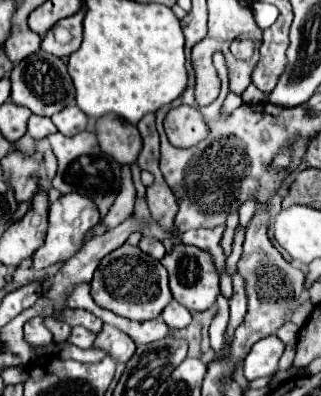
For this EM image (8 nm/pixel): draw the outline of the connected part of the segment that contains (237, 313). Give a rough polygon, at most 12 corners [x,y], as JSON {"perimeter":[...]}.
{"perimeter":[[232,277],[234,293],[230,297],[230,321],[224,333],[226,345],[246,315],[244,281]]}

